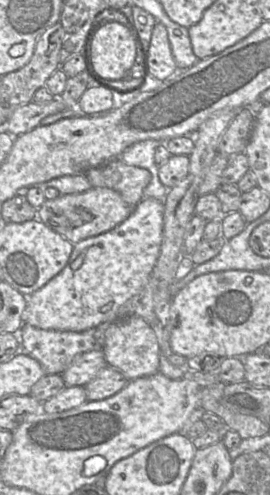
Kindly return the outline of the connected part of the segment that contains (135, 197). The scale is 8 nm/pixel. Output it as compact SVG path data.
M115 158L85 172L92 187L104 187L117 191L122 199L134 208L142 199L144 189L152 179L144 168L130 166Z

